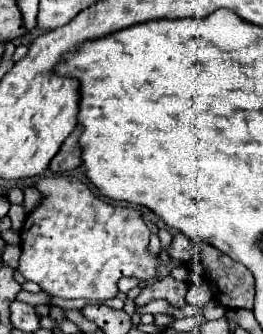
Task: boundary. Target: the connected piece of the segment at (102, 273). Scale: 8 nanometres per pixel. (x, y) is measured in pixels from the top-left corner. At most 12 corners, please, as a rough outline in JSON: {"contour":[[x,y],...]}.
{"contour":[[41,175],[19,273],[61,299],[117,297],[159,259],[133,207]]}

